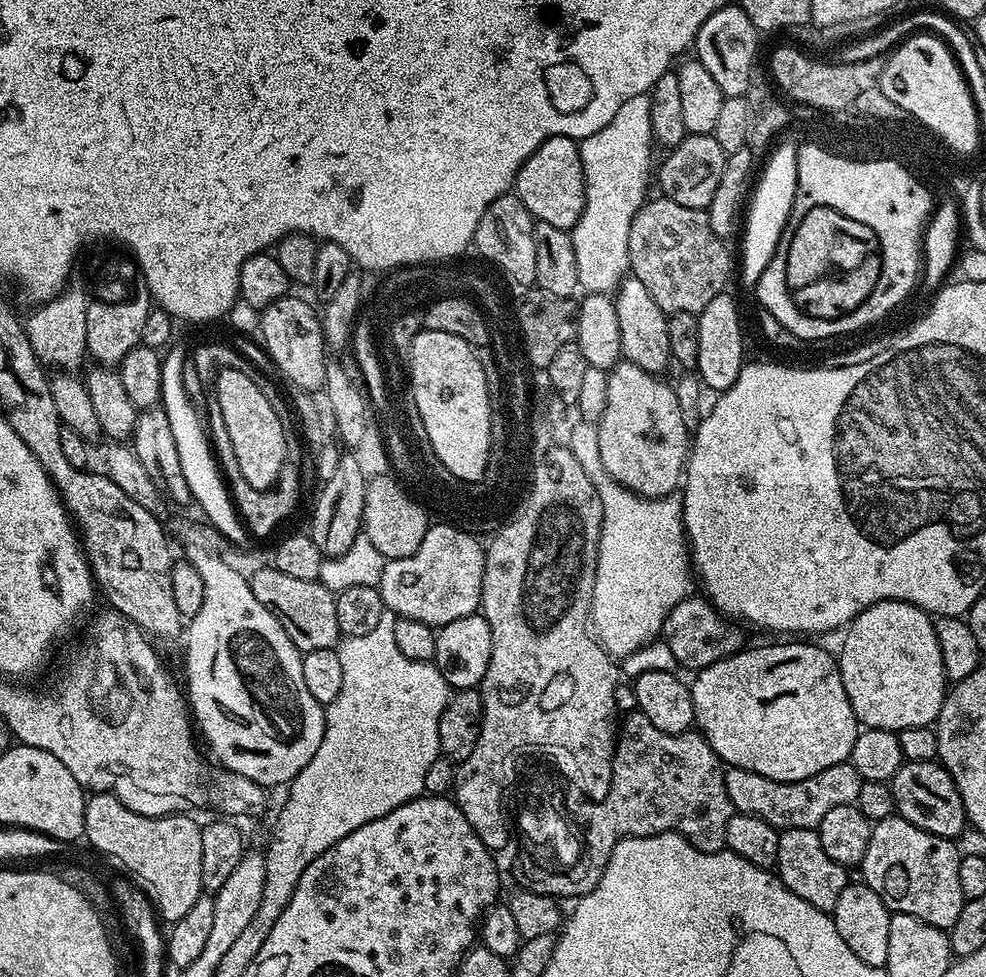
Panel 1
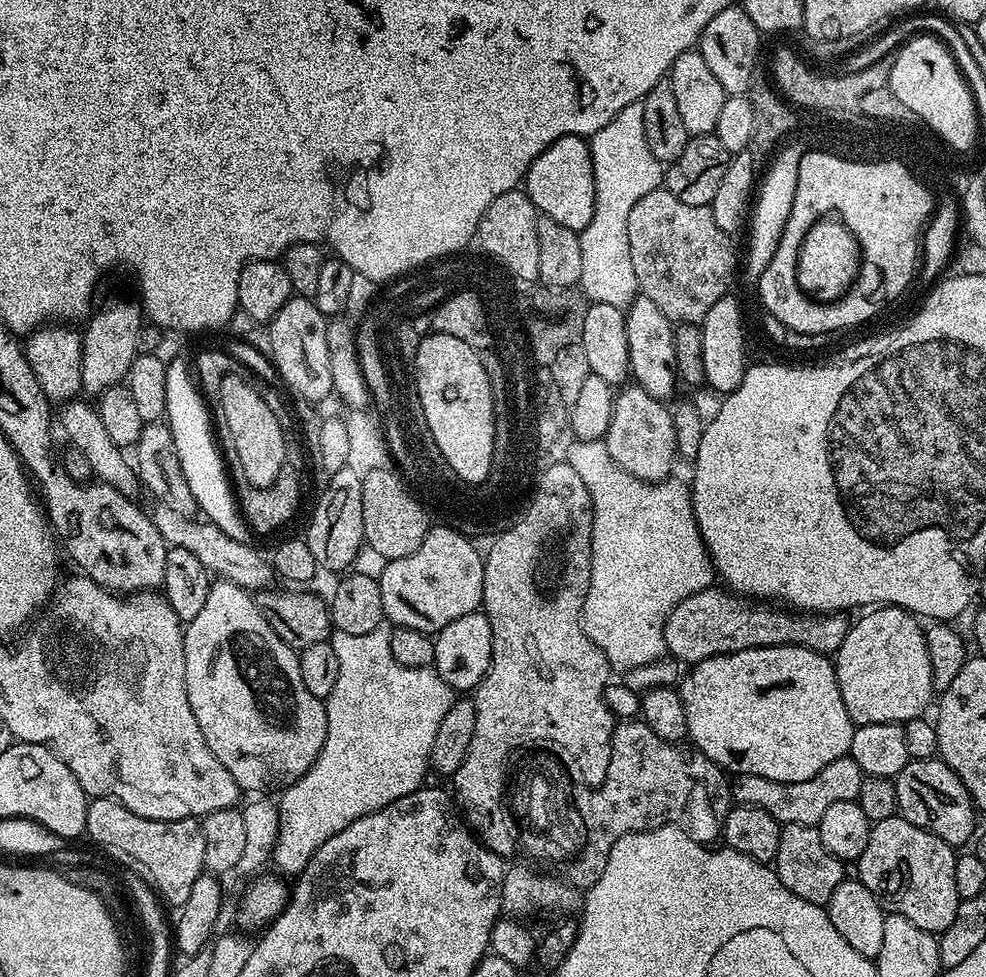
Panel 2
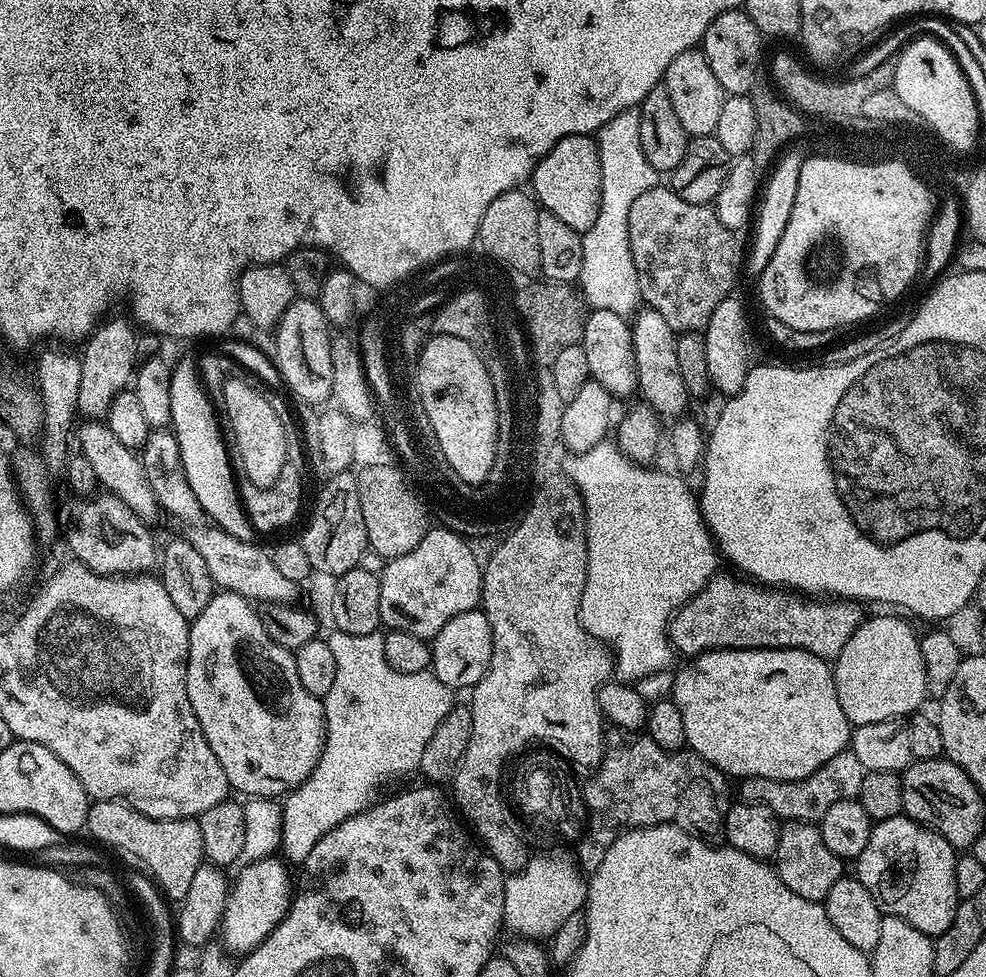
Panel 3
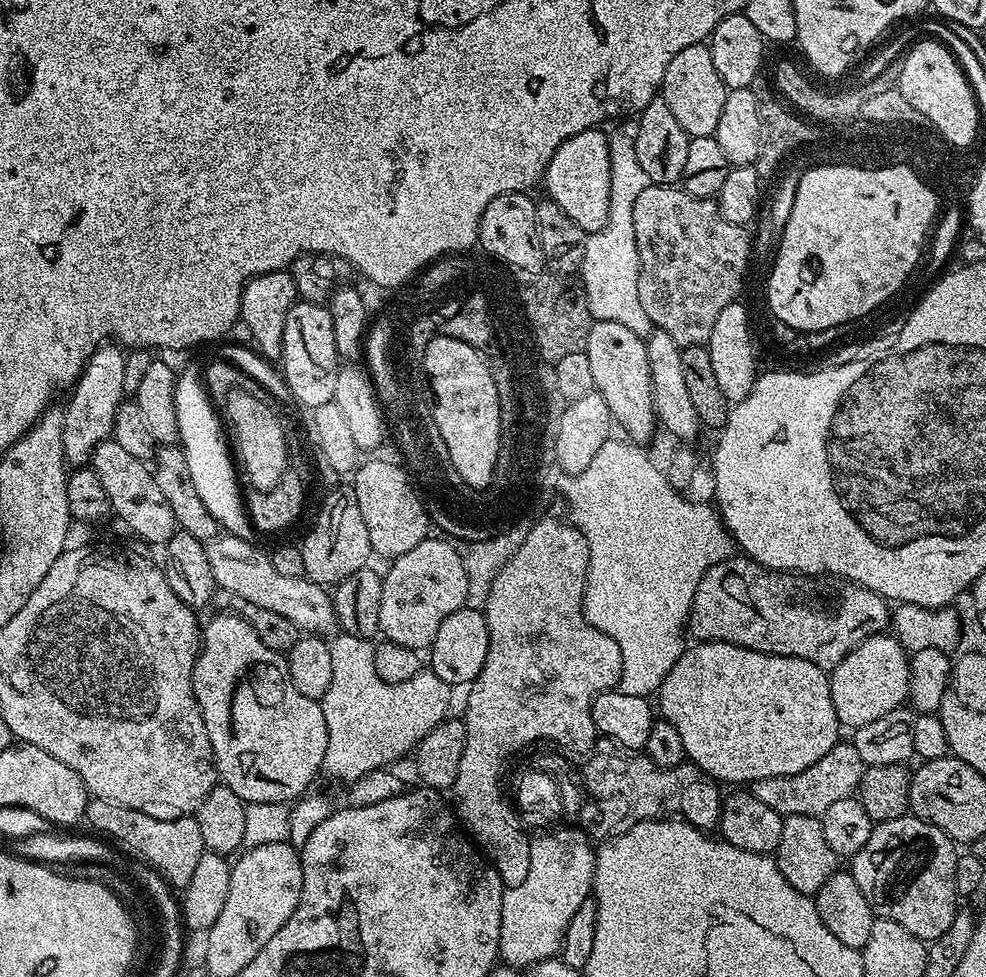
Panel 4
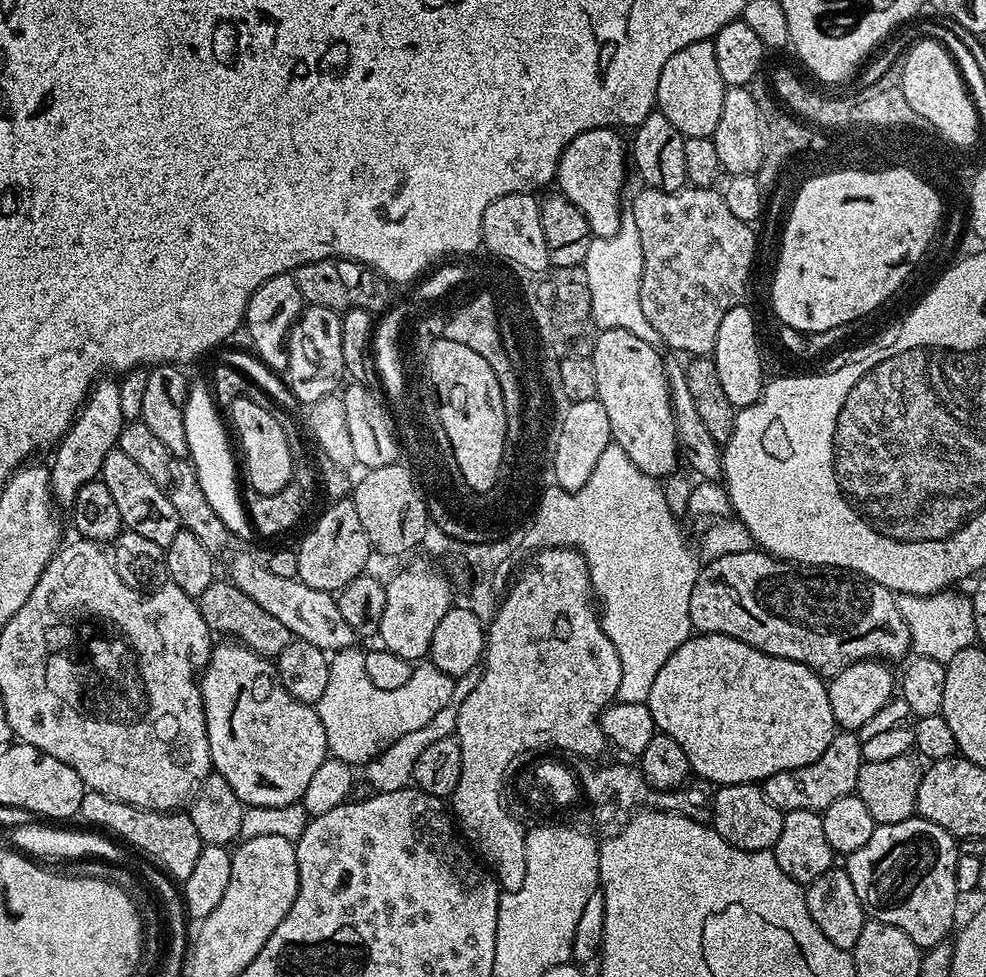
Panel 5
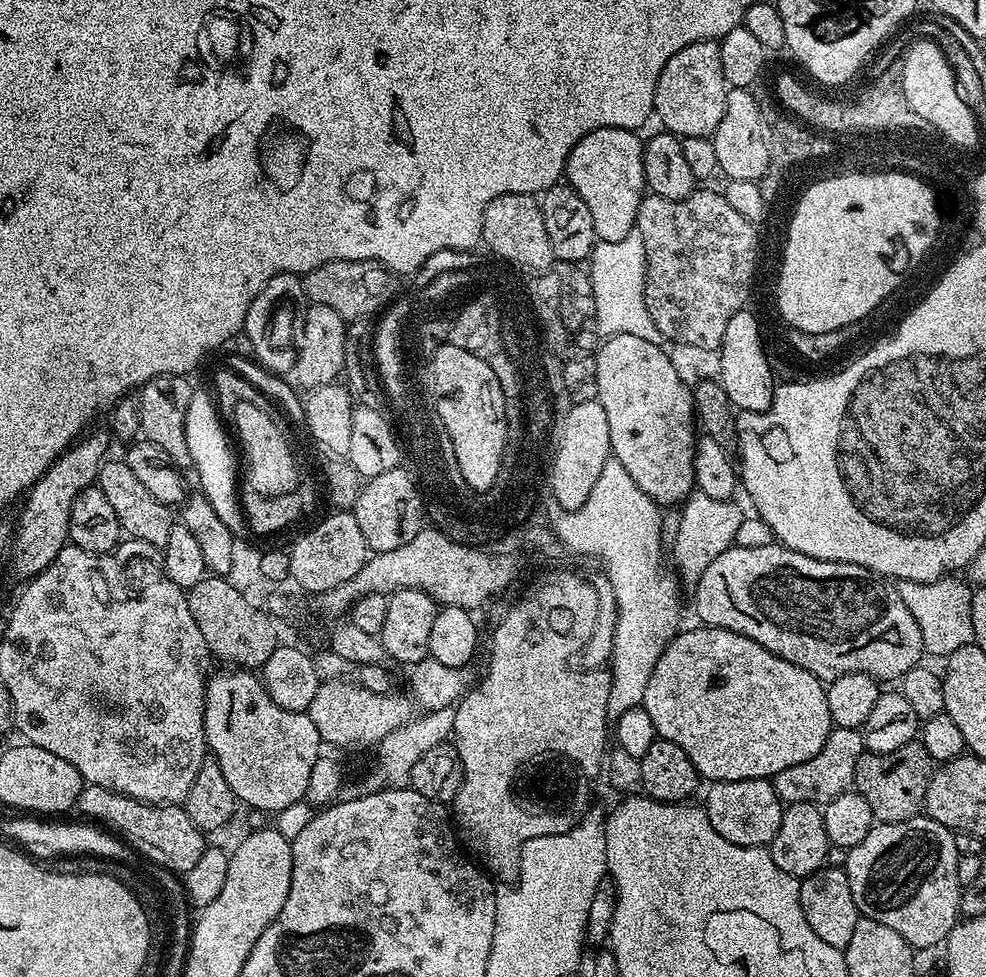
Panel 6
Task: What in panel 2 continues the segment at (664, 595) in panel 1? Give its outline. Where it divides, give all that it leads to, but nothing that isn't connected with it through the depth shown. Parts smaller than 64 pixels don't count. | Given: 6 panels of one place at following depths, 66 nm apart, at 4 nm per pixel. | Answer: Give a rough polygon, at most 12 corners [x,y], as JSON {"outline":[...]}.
{"outline":[[572,442],[592,526],[632,568],[632,664],[665,655],[674,606],[714,584],[689,485]]}

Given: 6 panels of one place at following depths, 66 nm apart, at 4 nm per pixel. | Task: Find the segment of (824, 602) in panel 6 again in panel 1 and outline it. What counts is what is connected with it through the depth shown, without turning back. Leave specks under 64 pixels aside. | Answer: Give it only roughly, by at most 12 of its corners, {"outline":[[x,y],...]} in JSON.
{"outline":[[703,595],[670,610],[662,639],[681,669],[699,670],[745,647]]}

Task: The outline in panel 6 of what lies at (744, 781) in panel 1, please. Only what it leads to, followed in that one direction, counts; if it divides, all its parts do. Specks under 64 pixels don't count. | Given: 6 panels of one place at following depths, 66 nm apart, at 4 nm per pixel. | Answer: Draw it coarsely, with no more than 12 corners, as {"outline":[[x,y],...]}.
{"outline":[[833,727],[826,746],[771,777],[785,805],[828,804],[855,785],[859,728]]}

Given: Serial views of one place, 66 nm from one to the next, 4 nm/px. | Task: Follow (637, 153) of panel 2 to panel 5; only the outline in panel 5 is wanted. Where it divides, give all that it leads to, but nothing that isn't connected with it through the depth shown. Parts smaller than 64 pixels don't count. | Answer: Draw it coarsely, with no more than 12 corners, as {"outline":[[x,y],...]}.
{"outline":[[632,215],[589,240],[582,267],[597,329],[661,343],[642,314]]}

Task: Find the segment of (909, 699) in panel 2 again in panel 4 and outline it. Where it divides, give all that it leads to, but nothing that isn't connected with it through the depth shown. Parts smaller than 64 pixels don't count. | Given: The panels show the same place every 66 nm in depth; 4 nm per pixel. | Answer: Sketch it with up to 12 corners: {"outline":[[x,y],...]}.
{"outline":[[863,640],[831,669],[834,714],[870,726],[908,700],[909,653]]}

